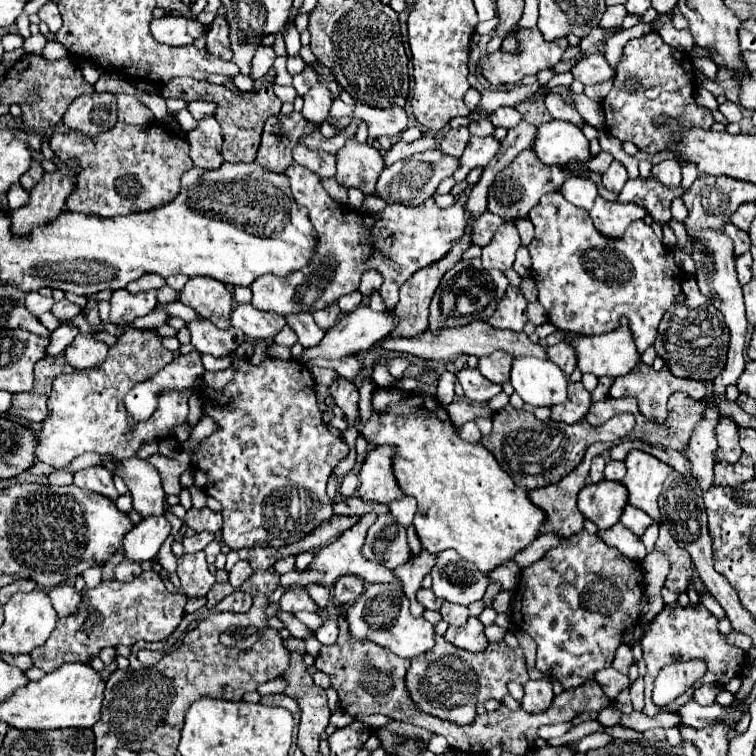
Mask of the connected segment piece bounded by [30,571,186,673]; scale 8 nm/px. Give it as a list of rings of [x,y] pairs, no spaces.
[[[144,571],[140,577],[128,583],[116,579],[102,581],[98,587],[88,591],[88,597],[80,601],[80,607],[74,615],[58,619],[56,629],[52,631],[48,641],[42,647],[34,649],[30,655],[36,667],[50,673],[62,663],[88,663],[90,657],[98,655],[102,647],[130,647],[140,639],[162,641],[180,625],[184,617],[184,607],[186,597],[168,591],[156,571]]]

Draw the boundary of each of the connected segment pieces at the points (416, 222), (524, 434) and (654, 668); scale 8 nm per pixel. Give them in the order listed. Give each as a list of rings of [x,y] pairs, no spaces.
[[[292,163],[286,175],[290,179],[292,197],[298,201],[298,205],[308,209],[308,217],[318,231],[318,247],[312,255],[312,281],[308,275],[304,283],[292,283],[288,277],[282,279],[276,275],[260,277],[250,285],[250,289],[252,305],[262,311],[288,315],[304,311],[314,313],[324,309],[338,297],[356,291],[366,269],[378,269],[384,275],[380,295],[386,307],[392,309],[398,301],[400,285],[418,269],[424,269],[442,259],[448,253],[450,243],[464,233],[468,221],[462,203],[454,203],[448,209],[438,209],[433,197],[424,201],[420,207],[396,203],[388,205],[382,213],[362,211],[360,215],[336,203],[324,191],[322,179],[314,171]]]
[[[506,405],[504,409],[496,411],[492,417],[494,429],[492,435],[482,437],[482,445],[492,451],[500,467],[510,473],[510,477],[516,481],[516,485],[526,487],[528,491],[536,487],[544,487],[550,483],[558,483],[562,477],[566,477],[576,465],[580,465],[584,451],[590,443],[602,441],[602,443],[614,443],[624,437],[628,437],[634,429],[634,417],[632,413],[620,413],[612,419],[608,419],[600,427],[592,427],[586,423],[586,419],[568,425],[558,421],[540,421],[534,417],[534,413],[524,409],[514,409],[512,405]]]
[[[680,603],[666,605],[652,621],[648,633],[642,639],[642,657],[646,661],[646,715],[656,715],[660,709],[652,703],[652,687],[654,679],[658,677],[660,669],[668,663],[676,661],[690,661],[690,659],[702,659],[708,665],[706,683],[722,683],[726,685],[732,677],[730,663],[734,661],[734,653],[730,653],[732,645],[728,645],[726,635],[718,631],[718,619],[708,611],[702,604],[695,607],[682,607]]]

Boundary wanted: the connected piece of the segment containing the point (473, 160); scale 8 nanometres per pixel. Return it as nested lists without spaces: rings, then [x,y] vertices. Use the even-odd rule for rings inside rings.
[[[470,137],[460,157],[460,167],[454,173],[454,181],[462,183],[474,167],[486,167],[488,161],[496,157],[498,149],[500,149],[500,141],[496,137]]]

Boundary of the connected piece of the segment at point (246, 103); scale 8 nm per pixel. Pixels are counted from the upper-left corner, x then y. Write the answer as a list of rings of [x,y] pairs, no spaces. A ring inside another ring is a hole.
[[[176,77],[172,81],[166,81],[160,87],[160,95],[162,97],[172,97],[172,99],[182,99],[186,103],[202,99],[202,101],[214,101],[216,103],[216,121],[222,127],[222,135],[224,135],[224,147],[222,147],[222,157],[228,163],[250,163],[256,157],[258,145],[260,145],[260,135],[262,135],[262,125],[266,123],[268,117],[278,115],[282,101],[274,95],[272,91],[272,83],[264,83],[258,93],[254,95],[254,99],[244,99],[238,93],[230,91],[224,85],[214,85],[208,81],[196,81],[196,79],[188,79],[188,77]]]

